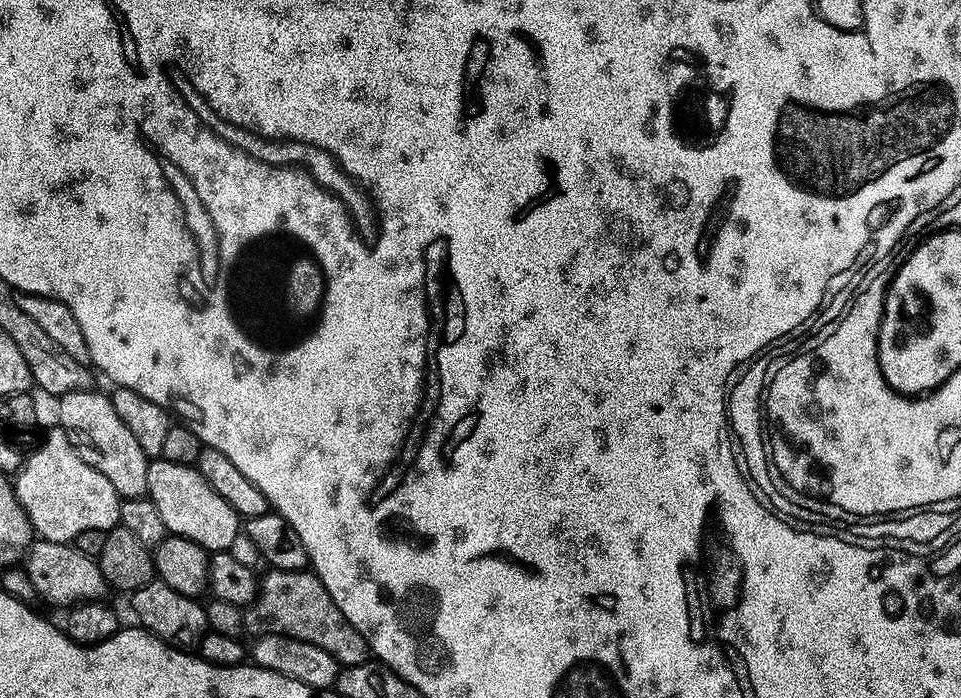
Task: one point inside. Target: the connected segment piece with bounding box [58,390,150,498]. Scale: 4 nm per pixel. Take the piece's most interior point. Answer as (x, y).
(88, 419)

